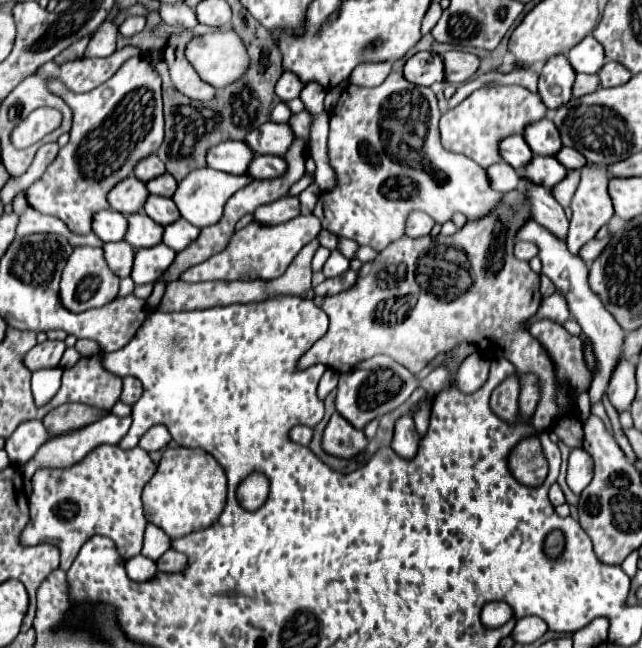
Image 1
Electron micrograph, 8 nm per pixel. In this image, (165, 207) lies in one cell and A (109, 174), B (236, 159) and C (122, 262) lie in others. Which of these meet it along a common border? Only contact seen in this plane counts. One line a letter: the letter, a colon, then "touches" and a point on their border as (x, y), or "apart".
A: apart
B: apart
C: apart

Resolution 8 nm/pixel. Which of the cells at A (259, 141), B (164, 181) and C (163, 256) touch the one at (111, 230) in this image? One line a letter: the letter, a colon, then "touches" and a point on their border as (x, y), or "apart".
A: apart
B: apart
C: apart

